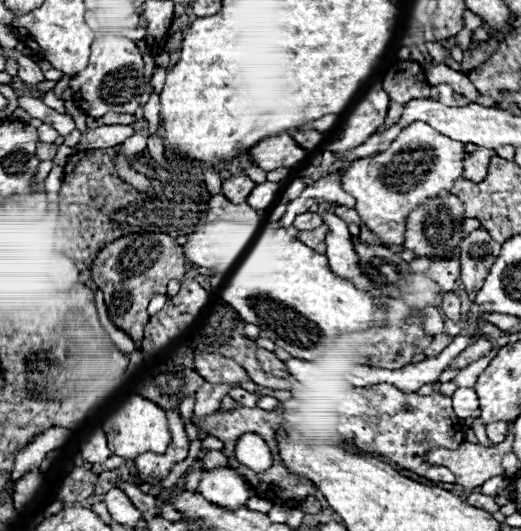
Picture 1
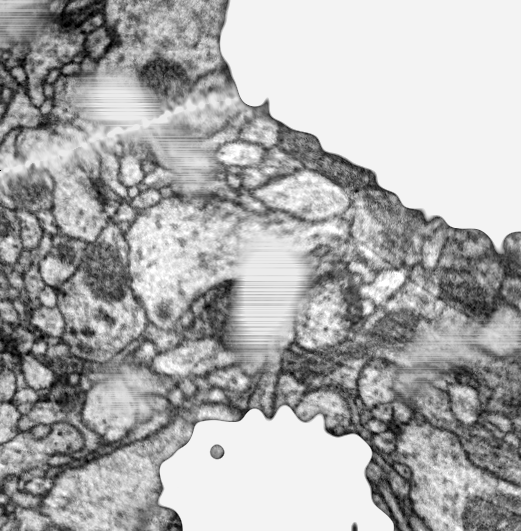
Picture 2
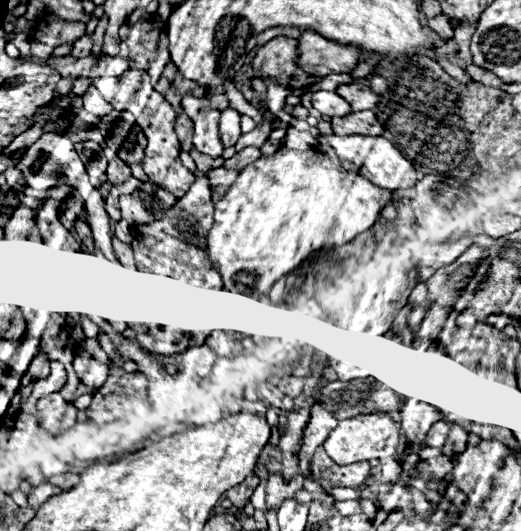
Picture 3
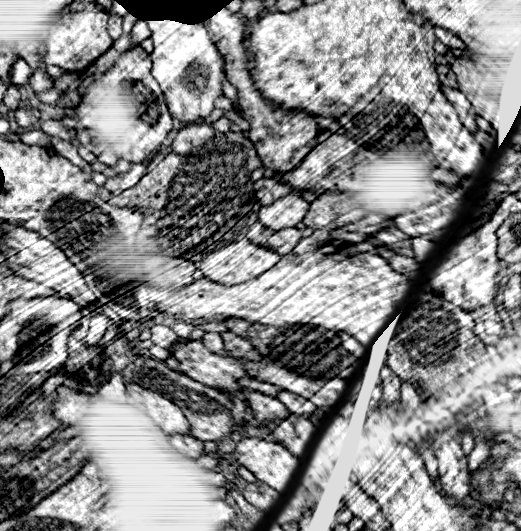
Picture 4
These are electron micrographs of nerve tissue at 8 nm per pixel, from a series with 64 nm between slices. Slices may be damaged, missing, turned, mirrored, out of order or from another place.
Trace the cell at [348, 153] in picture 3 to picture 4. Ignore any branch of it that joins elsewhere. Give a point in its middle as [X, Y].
[235, 263]

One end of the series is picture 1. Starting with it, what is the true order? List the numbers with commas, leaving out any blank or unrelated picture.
1, 3, 2, 4

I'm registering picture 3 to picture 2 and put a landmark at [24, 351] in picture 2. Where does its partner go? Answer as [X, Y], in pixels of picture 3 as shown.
[76, 343]

